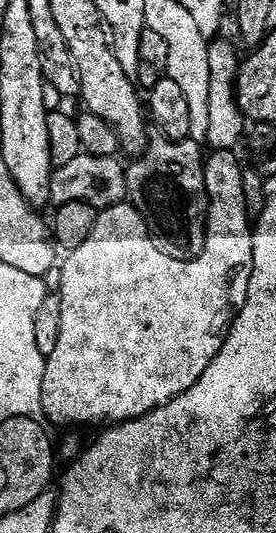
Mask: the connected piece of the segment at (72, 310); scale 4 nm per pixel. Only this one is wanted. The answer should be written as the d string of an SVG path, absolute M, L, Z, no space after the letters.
M236 150L213 151L211 155L213 159L211 159L211 157L205 159L205 184L207 185L207 193L209 194L209 215L205 218L205 247L196 259L173 259L169 256L168 253L162 250L158 240L151 234L151 228L144 214L136 211L128 202L116 203L114 207L104 208L104 210L98 214L97 220L95 221L95 229L91 229L91 237L87 237L87 241L83 241L83 245L79 245L74 251L68 252L68 254L64 256L63 262L59 267L59 272L61 271L61 288L59 288L59 294L61 296L61 304L63 305L63 325L59 329L59 342L55 344L55 353L51 353L47 356L45 361L45 372L43 373L43 413L48 422L58 423L61 427L67 426L68 423L86 423L89 427L97 427L96 429L108 429L119 423L130 423L132 419L143 417L147 413L151 413L155 409L167 405L175 397L187 393L199 381L199 377L203 377L203 373L207 373L211 361L215 361L219 349L223 349L225 339L229 335L229 330L233 324L233 318L237 316L238 310L247 301L247 285L251 282L253 277L254 228L251 226L251 215L249 219L249 207L251 207L251 205L250 202L246 200L245 194L243 193L243 164L237 160L237 154L238 152Z

